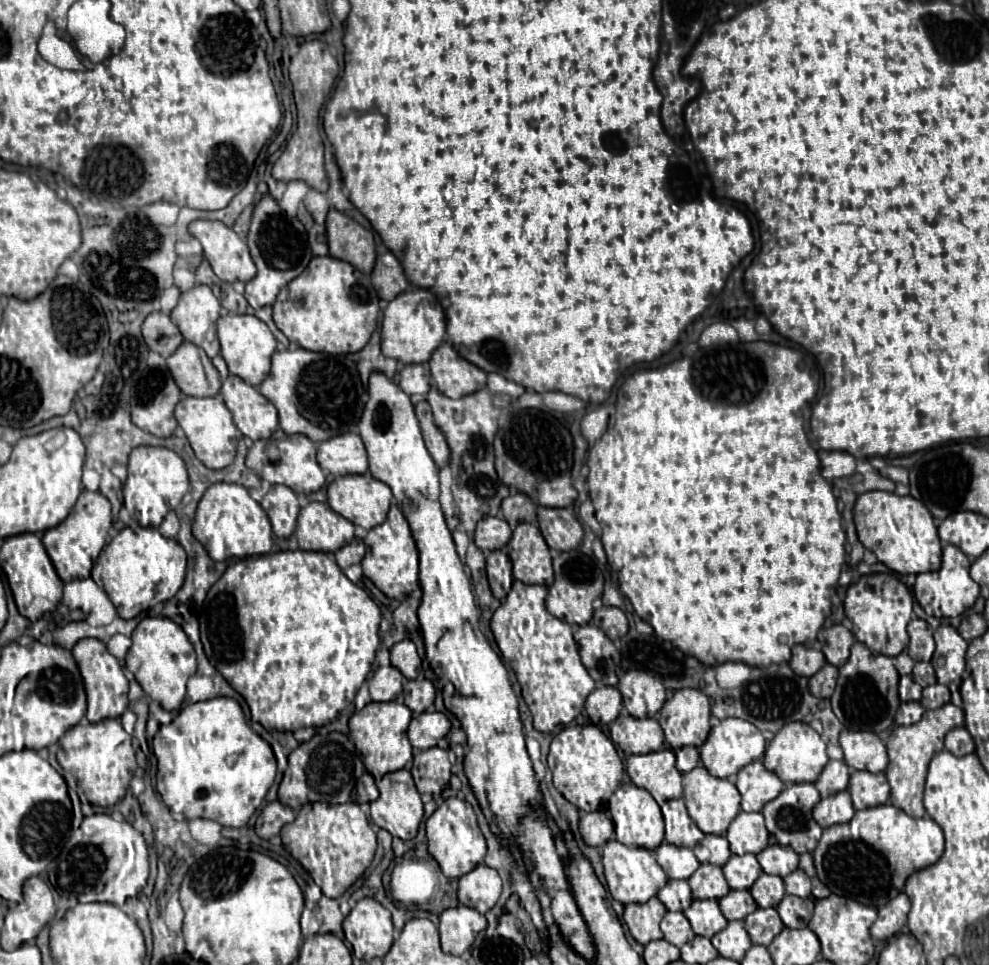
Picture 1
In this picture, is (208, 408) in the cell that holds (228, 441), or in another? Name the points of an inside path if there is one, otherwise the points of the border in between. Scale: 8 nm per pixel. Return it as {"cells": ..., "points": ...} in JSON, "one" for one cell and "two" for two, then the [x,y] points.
{"cells":"one","points":[[216,428]]}

